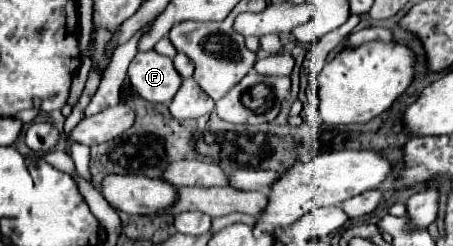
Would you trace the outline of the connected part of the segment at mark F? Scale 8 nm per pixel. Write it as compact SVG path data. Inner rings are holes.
M155 51L137 53L129 65L131 89L149 103L169 103L181 85L173 61Z

